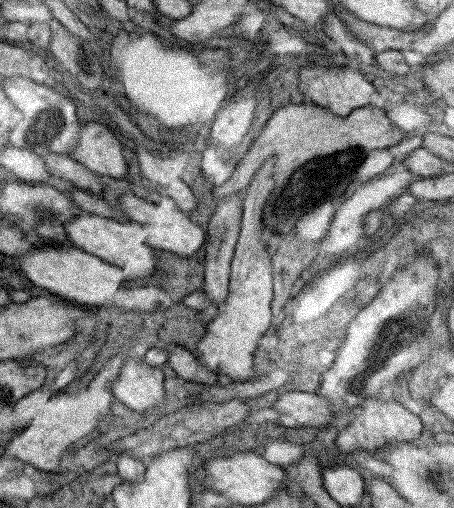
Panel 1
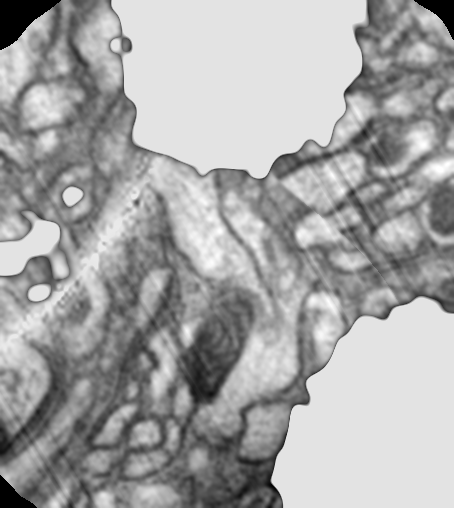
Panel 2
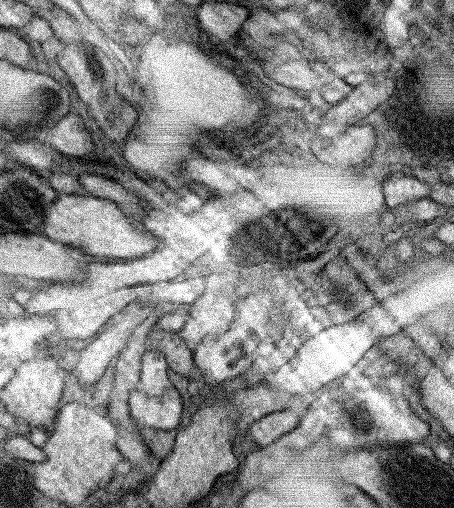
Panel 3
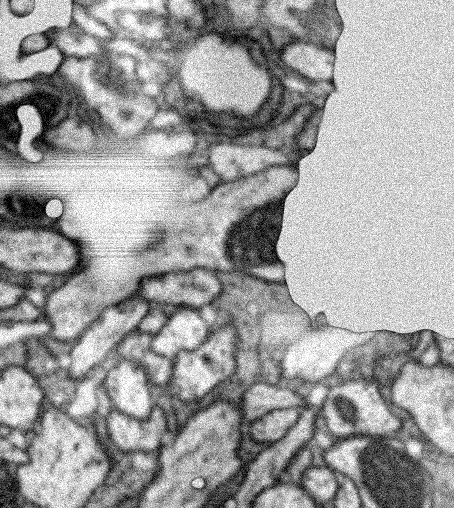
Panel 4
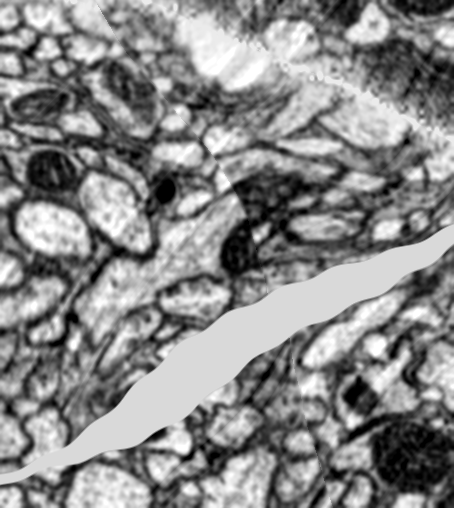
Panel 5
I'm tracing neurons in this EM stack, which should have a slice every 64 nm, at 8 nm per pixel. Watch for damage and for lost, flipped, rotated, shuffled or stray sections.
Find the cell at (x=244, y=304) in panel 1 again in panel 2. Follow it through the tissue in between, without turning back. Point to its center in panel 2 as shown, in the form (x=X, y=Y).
(x=186, y=183)

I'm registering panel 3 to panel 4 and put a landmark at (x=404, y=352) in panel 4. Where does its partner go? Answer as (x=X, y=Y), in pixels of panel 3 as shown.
(x=431, y=349)

